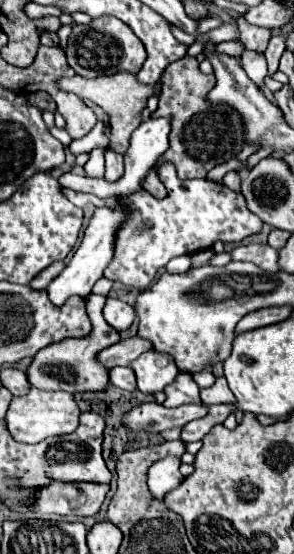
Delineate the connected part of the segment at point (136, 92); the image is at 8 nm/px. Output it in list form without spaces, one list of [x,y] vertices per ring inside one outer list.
[[[117,73],[117,75],[109,75],[109,77],[95,77],[95,79],[85,79],[85,77],[79,77],[79,75],[61,77],[61,79],[55,81],[55,85],[61,91],[75,93],[81,99],[93,101],[95,105],[99,105],[109,115],[109,123],[115,129],[115,133],[111,133],[109,147],[113,147],[113,151],[117,151],[121,155],[129,149],[131,133],[139,127],[139,123],[141,123],[139,115],[141,115],[143,107],[147,105],[147,97],[153,95],[153,89],[155,89],[153,85],[143,87],[143,83],[137,83],[135,75],[129,75],[129,73]]]

